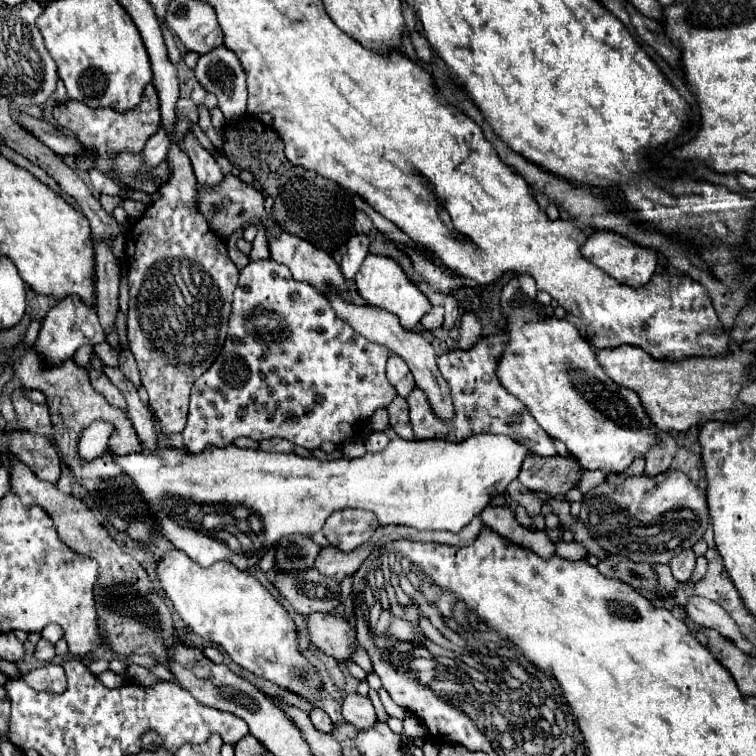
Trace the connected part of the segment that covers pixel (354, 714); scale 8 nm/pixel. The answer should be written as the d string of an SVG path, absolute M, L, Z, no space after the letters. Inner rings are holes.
M348 694L342 704L342 716L346 722L354 724L358 730L368 730L376 724L376 712L372 702L360 694Z

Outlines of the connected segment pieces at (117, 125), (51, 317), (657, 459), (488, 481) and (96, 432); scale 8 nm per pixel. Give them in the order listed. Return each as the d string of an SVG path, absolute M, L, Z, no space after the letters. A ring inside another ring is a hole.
M148 84L144 90L140 106L136 106L132 112L116 112L110 108L88 108L80 102L68 100L68 102L58 104L54 108L54 118L56 118L62 132L74 134L86 146L84 156L76 158L78 168L88 172L92 166L96 166L100 172L104 172L108 176L108 172L112 170L112 160L116 154L120 154L120 152L142 152L146 140L152 134L156 134L156 130L160 128L160 100L158 100L154 86ZM92 150L98 150L96 158L90 156Z
M68 296L68 298L60 300L48 312L48 316L44 318L40 334L38 334L36 342L34 342L34 348L36 348L36 354L40 354L40 360L46 366L56 366L56 364L62 364L62 362L70 360L80 346L84 346L84 344L96 346L96 344L100 344L104 340L106 340L106 332L98 322L96 308L82 304L76 296Z
M664 434L660 438L660 446L652 448L652 452L648 454L644 474L646 476L656 476L656 474L666 472L670 468L670 462L672 462L674 454L676 454L676 442L670 434Z
M472 436L472 440L464 440L464 444L448 444L446 440L402 440L394 438L390 444L376 454L366 452L360 458L338 458L338 460L316 460L316 458L300 458L296 454L272 454L264 450L242 450L236 446L226 448L208 448L204 454L190 454L176 448L158 446L158 452L144 450L142 454L118 456L114 462L130 474L138 492L148 502L154 518L160 526L160 532L182 552L186 552L200 566L212 566L214 562L230 562L240 570L248 570L256 564L256 558L248 558L246 554L236 554L228 548L228 544L210 538L202 526L204 514L188 512L188 508L200 506L210 508L212 504L230 504L230 506L246 506L256 516L262 518L262 532L266 540L274 544L282 536L290 534L316 534L322 530L326 518L344 508L360 508L374 512L380 524L404 524L416 530L450 530L460 532L474 516L478 516L494 496L506 494L508 484L518 476L520 464L524 462L526 448L516 444L516 440L508 436Z
M94 422L92 426L88 426L88 430L84 430L82 440L78 444L80 456L84 460L96 458L108 446L110 434L112 434L112 424L108 424L108 422Z

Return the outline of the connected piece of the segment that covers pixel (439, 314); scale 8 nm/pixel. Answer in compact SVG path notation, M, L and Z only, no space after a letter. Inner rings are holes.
M434 306L434 308L422 318L420 324L422 324L426 330L436 330L436 328L442 326L442 322L444 322L444 308L442 308L442 306Z

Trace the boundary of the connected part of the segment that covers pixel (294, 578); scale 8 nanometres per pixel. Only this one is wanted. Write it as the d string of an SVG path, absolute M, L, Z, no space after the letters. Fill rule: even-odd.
M318 570L300 574L276 572L274 586L290 602L290 606L304 616L314 612L332 614L342 604L340 582L320 574Z

